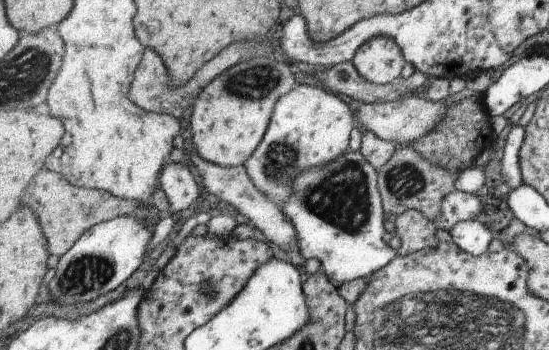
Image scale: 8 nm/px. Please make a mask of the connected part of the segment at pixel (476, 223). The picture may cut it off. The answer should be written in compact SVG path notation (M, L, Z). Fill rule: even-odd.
M483 219L464 221L457 224L450 233L453 241L457 242L465 251L478 256L487 253L495 239Z

